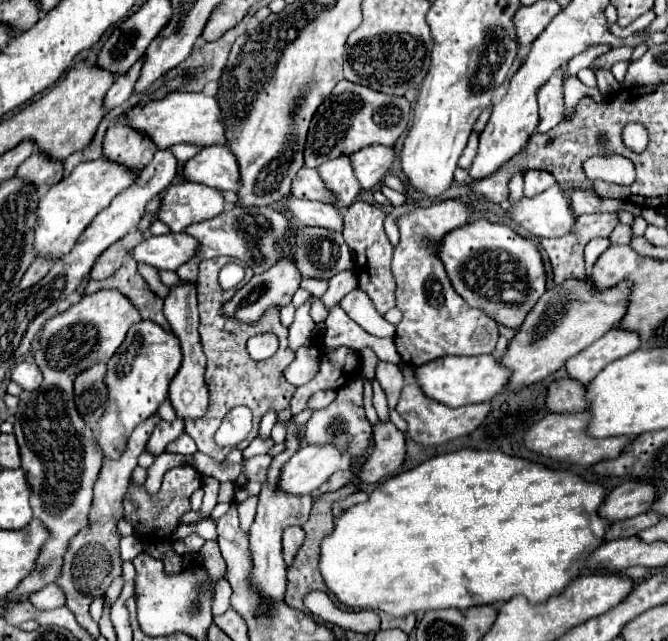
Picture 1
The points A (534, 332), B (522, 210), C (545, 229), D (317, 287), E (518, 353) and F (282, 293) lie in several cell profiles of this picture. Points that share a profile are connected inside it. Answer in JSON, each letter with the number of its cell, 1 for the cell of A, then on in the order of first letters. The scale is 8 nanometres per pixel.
{"A":1,"B":2,"C":2,"D":3,"E":1,"F":4}

